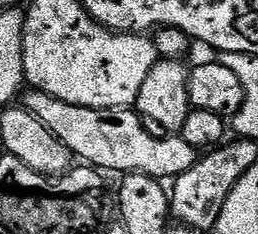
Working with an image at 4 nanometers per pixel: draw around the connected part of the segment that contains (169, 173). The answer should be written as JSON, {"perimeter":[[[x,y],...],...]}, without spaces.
{"perimeter":[[[28,89],[22,98],[23,109],[37,116],[37,120],[41,120],[41,124],[45,124],[45,128],[49,128],[49,132],[53,132],[53,136],[57,136],[57,140],[61,140],[61,144],[65,144],[76,159],[100,171],[116,170],[119,176],[144,174],[150,178],[174,180],[189,172],[197,161],[196,150],[185,144],[182,136],[160,136],[152,132],[134,109],[121,106],[108,110],[85,108],[65,104],[65,100],[57,100],[57,96],[32,89]]]}

